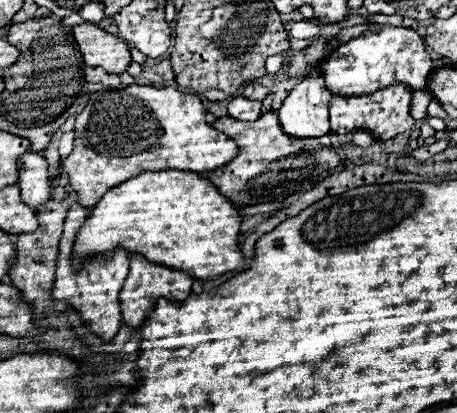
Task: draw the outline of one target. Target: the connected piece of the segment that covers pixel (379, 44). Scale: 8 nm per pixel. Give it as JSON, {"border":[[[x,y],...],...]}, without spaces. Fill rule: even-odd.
{"border":[[[380,26],[374,30],[366,30],[362,36],[332,50],[326,62],[322,62],[320,66],[320,76],[324,78],[326,88],[332,94],[364,96],[390,84],[406,84],[414,90],[426,88],[426,78],[432,68],[432,58],[426,52],[424,40],[418,36],[418,32],[410,28]]]}

